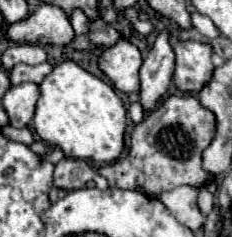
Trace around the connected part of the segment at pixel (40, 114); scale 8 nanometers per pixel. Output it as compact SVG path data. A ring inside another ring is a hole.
M63 61L39 85L39 101L33 117L35 133L71 159L89 159L95 163L113 163L123 151L125 107L111 85L91 75L73 61Z

